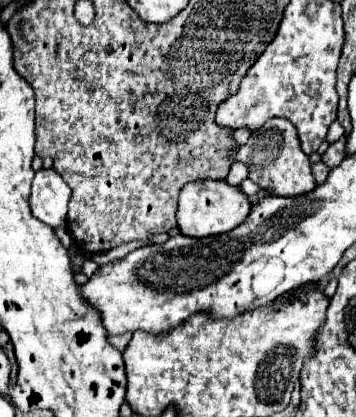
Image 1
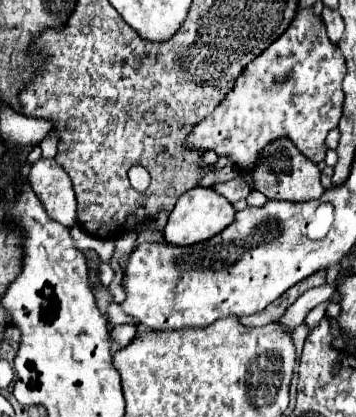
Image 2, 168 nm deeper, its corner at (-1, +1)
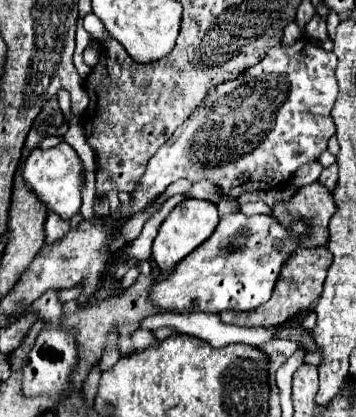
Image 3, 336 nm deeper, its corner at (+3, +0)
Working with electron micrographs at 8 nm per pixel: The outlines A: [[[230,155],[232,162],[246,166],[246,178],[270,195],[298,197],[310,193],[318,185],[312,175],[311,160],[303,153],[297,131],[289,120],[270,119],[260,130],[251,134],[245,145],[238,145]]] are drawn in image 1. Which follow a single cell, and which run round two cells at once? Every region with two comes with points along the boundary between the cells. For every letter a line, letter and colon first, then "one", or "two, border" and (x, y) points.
A: one

